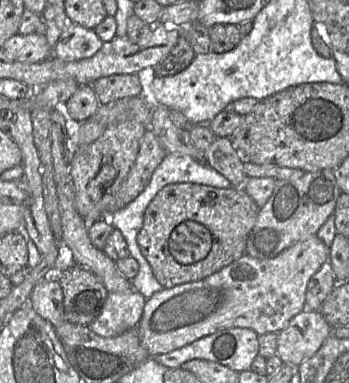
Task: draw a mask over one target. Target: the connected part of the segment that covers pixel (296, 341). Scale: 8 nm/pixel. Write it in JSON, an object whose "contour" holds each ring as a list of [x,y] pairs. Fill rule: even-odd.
{"contour":[[[304,308],[277,333],[277,356],[283,364],[298,367],[332,334],[333,328],[319,311]]]}

